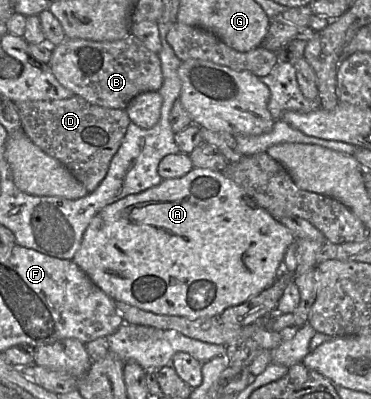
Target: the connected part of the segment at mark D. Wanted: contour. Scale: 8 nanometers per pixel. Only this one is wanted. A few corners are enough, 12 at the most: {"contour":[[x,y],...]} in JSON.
{"contour":[[80,96],[16,103],[21,128],[91,192],[131,123]]}

